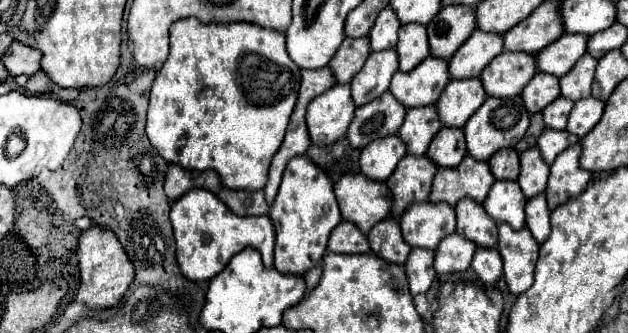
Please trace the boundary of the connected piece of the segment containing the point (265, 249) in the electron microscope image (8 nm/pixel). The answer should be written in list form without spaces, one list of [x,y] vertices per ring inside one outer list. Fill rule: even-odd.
[[[192,188],[182,198],[178,198],[178,202],[172,202],[170,222],[172,222],[174,238],[176,238],[176,258],[178,258],[178,266],[180,266],[182,274],[186,278],[190,278],[190,280],[210,280],[210,278],[214,278],[216,274],[220,274],[224,270],[224,266],[230,262],[230,258],[234,254],[238,254],[240,250],[244,250],[246,246],[252,246],[252,248],[260,250],[264,266],[272,266],[272,262],[274,262],[272,260],[274,258],[274,226],[272,226],[270,218],[268,216],[236,216],[210,190]]]

